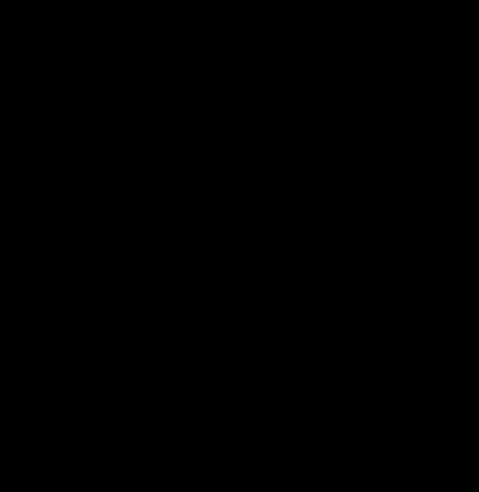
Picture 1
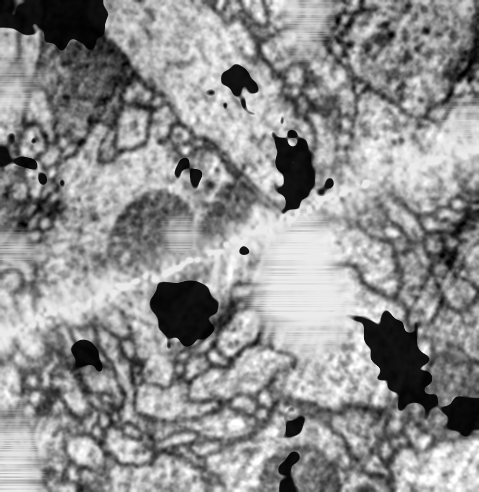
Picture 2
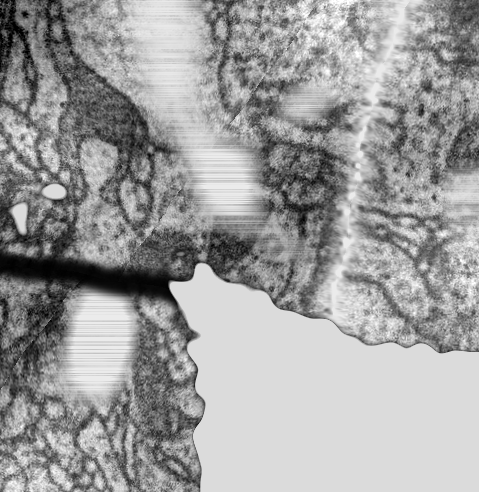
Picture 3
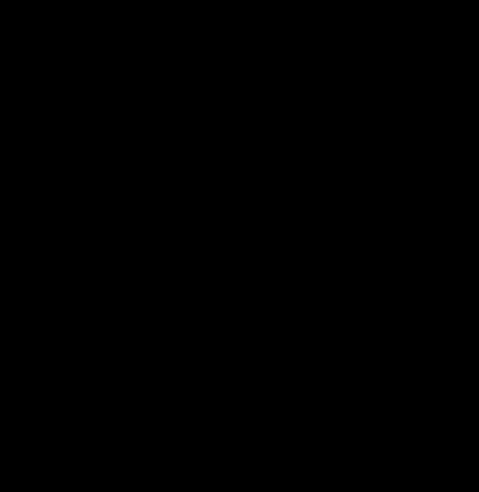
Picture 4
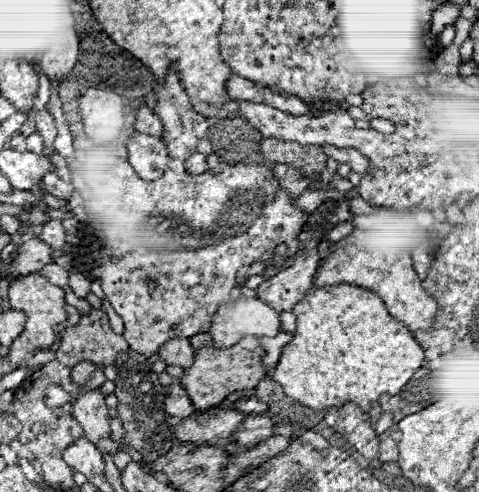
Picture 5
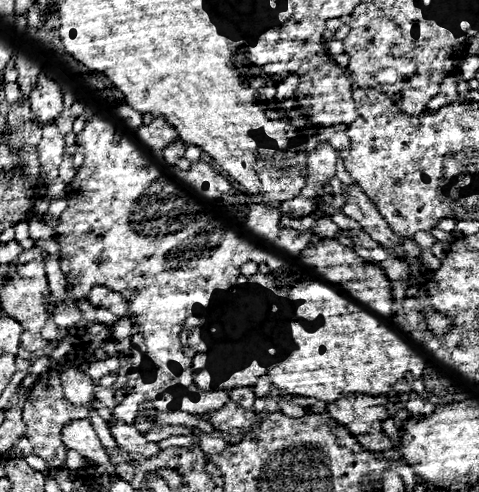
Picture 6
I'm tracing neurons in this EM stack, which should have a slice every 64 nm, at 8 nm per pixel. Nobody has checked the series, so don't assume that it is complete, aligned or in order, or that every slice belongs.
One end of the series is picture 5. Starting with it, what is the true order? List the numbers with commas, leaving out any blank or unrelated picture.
5, 3, 6, 2

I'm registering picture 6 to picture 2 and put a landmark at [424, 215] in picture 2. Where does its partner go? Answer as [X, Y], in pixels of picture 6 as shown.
[408, 237]

